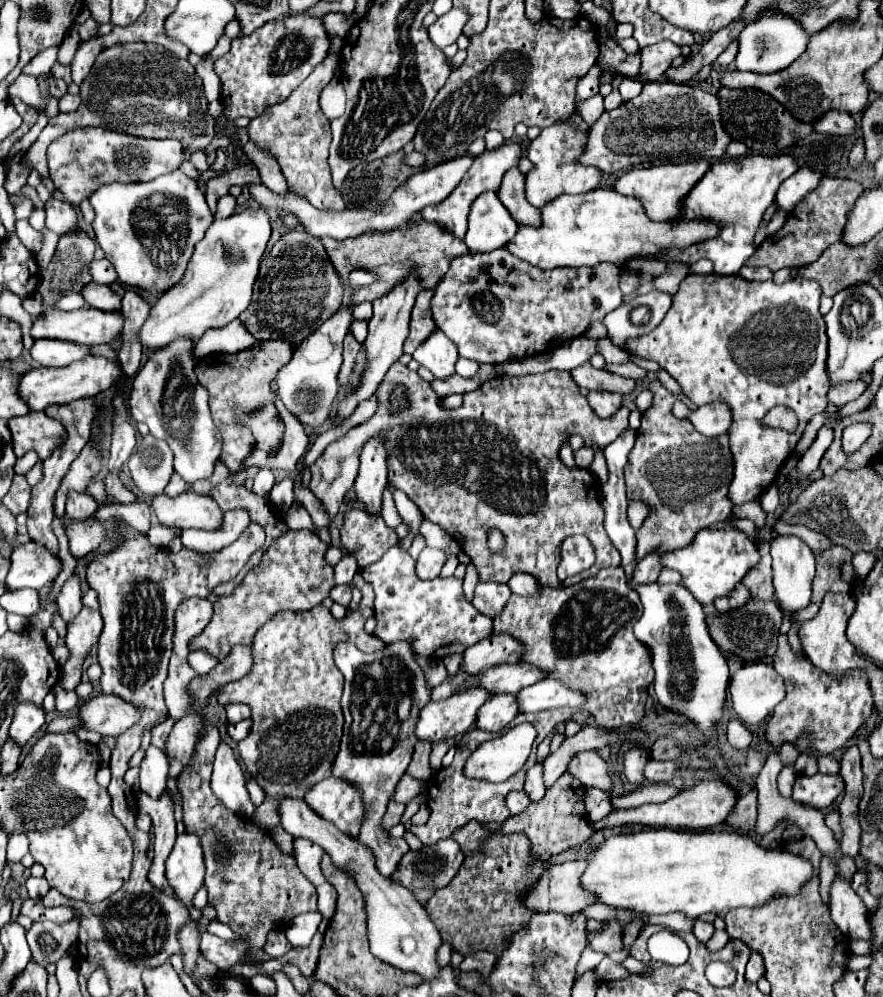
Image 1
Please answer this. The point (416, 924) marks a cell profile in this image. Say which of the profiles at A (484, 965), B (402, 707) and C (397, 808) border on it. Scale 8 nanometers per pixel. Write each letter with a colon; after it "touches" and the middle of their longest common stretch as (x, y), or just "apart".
A: apart
B: touches (373, 857)
C: apart

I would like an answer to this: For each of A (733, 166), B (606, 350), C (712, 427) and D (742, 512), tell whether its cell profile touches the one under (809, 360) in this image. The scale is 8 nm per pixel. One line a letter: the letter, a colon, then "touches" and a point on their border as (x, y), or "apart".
A: touches (724, 274)
B: touches (628, 353)
C: touches (726, 406)
D: touches (745, 503)

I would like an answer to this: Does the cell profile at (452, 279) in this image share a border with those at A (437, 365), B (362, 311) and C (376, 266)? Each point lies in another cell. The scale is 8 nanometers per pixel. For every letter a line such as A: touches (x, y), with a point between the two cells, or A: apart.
A: touches (450, 340)
B: apart
C: touches (448, 267)

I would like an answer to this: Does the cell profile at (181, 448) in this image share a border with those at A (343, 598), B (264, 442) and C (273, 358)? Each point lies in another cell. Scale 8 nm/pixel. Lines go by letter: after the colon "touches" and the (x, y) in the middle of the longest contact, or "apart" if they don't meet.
A: apart
B: apart
C: touches (208, 407)

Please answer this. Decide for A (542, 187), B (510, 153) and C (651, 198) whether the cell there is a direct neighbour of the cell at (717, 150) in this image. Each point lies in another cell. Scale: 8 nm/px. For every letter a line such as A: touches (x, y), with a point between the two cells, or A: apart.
A: touches (589, 165)
B: apart
C: touches (665, 163)

